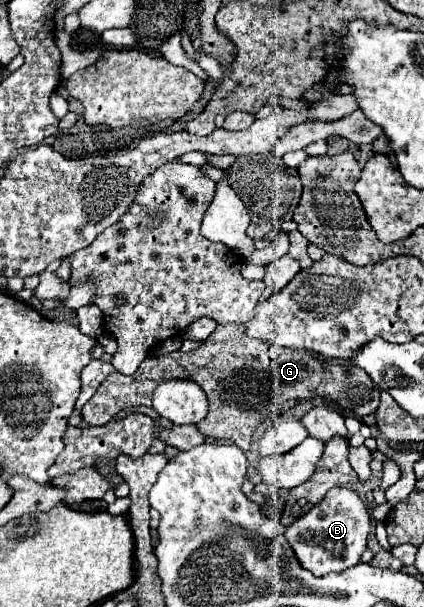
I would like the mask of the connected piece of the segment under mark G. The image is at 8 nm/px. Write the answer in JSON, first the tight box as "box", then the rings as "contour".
{"box":[81,325,381,453],"contour":[[[217,325],[217,329],[195,351],[173,351],[161,357],[147,357],[139,365],[137,373],[129,377],[113,371],[81,409],[83,421],[87,425],[105,425],[113,419],[113,415],[127,407],[151,407],[151,395],[159,383],[189,379],[195,381],[209,397],[209,419],[199,421],[197,429],[205,437],[229,439],[247,453],[251,449],[251,433],[259,423],[269,417],[277,417],[307,399],[327,397],[343,409],[351,409],[359,417],[373,415],[378,409],[381,391],[361,367],[317,359],[309,351],[273,347],[269,343],[263,343],[263,355],[251,355],[249,347],[245,347],[245,351],[235,349],[235,343],[243,337],[243,325]]]}

